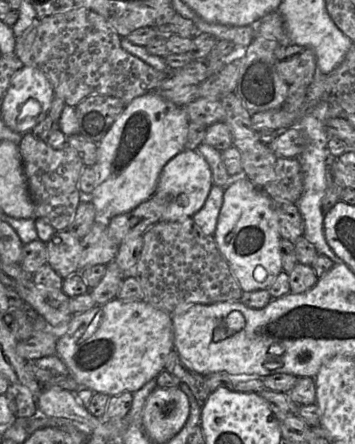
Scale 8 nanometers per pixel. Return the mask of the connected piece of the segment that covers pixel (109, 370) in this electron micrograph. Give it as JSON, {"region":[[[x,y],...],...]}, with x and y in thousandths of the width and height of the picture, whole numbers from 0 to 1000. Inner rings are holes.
{"region":[[[321,671],[206,709],[189,748],[161,768],[158,797],[223,867],[265,885],[321,892],[344,883],[377,885],[439,851],[465,833],[470,802],[487,786],[482,707],[408,676]]]}

